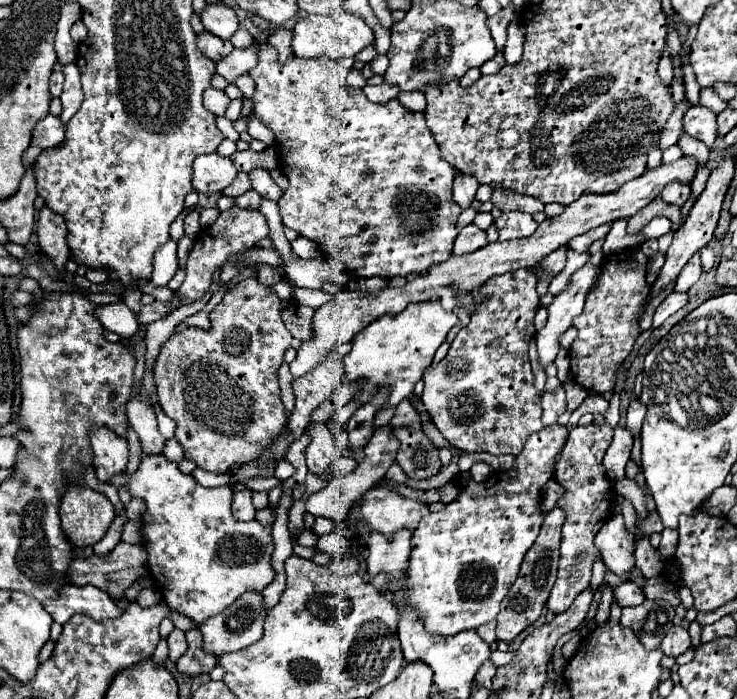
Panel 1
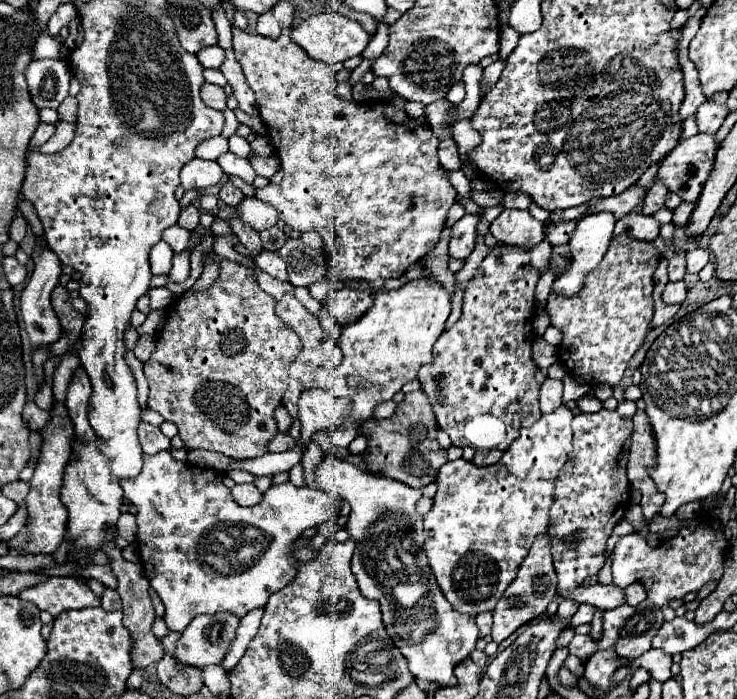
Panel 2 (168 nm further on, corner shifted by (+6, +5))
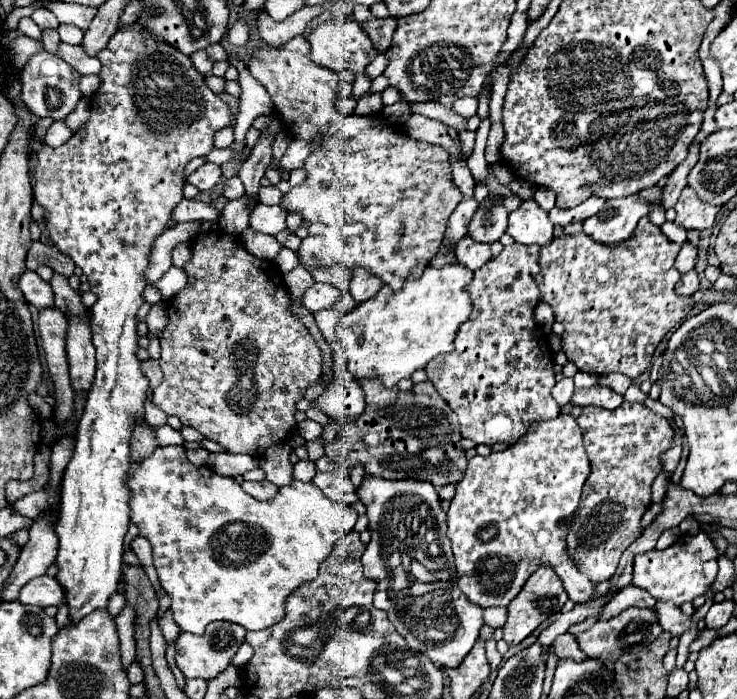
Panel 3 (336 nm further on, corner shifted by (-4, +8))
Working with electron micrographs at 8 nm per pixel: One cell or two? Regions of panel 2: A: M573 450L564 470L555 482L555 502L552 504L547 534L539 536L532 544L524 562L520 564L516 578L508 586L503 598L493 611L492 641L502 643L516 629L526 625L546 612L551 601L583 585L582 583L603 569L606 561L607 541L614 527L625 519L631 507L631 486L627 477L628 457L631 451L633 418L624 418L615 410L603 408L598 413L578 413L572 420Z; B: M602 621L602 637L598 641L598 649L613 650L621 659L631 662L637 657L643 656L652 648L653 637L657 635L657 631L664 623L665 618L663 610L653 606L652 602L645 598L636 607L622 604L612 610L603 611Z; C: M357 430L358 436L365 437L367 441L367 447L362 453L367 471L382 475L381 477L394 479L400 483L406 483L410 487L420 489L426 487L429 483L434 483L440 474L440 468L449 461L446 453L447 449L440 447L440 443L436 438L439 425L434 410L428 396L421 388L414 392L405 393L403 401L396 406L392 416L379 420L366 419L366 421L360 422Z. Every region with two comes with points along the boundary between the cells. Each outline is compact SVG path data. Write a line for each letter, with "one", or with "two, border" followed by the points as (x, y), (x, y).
A: two, border (548, 534), (552, 563), (557, 578), (556, 595), (558, 597)
B: one
C: one

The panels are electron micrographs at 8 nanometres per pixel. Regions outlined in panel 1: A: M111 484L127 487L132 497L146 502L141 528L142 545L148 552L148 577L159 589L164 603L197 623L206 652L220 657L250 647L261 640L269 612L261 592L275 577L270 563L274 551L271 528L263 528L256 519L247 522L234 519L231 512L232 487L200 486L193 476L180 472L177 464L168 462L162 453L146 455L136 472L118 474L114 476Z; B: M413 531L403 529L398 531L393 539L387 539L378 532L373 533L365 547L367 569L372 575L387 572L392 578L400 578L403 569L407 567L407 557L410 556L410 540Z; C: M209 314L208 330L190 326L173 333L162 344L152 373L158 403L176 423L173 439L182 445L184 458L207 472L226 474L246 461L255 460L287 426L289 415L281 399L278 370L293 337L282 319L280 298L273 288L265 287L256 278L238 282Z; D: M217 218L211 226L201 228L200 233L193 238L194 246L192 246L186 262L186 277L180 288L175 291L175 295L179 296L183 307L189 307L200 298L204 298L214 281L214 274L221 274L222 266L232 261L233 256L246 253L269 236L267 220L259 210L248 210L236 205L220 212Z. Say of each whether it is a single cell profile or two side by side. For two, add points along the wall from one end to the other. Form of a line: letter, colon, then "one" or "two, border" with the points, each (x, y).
A: two, border (260, 592), (253, 588), (248, 588), (230, 605), (217, 614), (210, 616), (198, 626)
B: one
C: one
D: one

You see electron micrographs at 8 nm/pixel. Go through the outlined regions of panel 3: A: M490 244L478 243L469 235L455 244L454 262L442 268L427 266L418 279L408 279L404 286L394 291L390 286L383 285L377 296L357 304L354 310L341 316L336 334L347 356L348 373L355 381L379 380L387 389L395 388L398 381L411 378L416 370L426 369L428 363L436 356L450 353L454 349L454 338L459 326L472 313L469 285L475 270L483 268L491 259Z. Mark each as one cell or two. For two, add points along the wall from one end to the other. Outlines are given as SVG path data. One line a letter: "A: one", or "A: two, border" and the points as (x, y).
A: two, border (454, 260), (467, 267), (472, 273)

